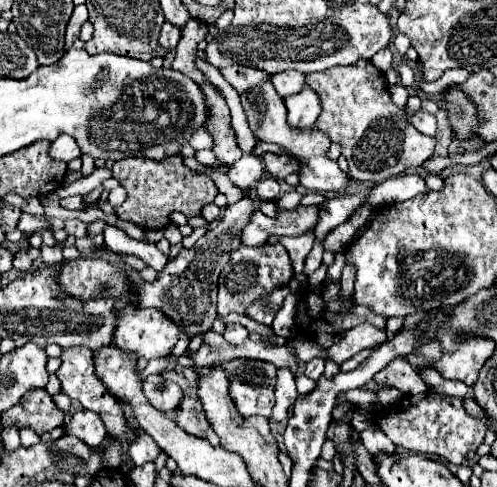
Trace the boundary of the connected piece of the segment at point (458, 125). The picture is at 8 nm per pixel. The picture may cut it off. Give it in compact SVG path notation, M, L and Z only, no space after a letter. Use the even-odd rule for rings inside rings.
M451 86L449 94L445 96L445 108L449 116L447 120L457 132L457 138L471 138L477 128L477 106L457 86Z

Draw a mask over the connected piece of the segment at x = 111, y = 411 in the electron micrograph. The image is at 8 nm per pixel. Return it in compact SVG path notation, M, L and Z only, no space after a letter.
M73 346L73 348L65 348L61 352L61 366L59 370L55 372L59 382L61 382L61 390L71 398L71 400L77 400L81 402L81 406L85 410L91 410L91 412L97 412L101 418L103 418L103 424L107 426L107 430L111 434L115 434L119 440L127 438L129 442L133 442L137 438L137 432L129 432L127 426L125 426L125 420L123 420L123 410L121 410L121 404L107 392L107 388L103 386L103 382L99 380L99 376L95 374L95 366L93 366L93 352L83 348L83 346Z

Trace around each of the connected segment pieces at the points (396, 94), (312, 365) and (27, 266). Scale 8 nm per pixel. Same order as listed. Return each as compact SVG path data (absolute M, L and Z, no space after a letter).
M395 84L395 86L389 88L389 92L391 92L391 100L393 100L393 104L399 106L399 108L403 108L405 102L407 102L407 98L409 98L407 90L405 90L401 84Z
M313 358L311 362L307 362L305 376L311 378L311 380L319 380L319 376L323 374L323 366L325 366L325 360L323 358Z
M23 248L21 252L15 254L13 266L15 266L17 270L21 270L21 272L27 272L27 270L31 270L31 264L33 264L35 258L39 258L39 252L37 252L35 248Z

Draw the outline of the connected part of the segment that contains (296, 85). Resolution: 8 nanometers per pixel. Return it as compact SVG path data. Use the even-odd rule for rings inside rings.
M287 70L271 76L271 82L273 82L273 88L281 94L281 98L287 98L291 94L297 94L303 88L305 76L295 70Z

